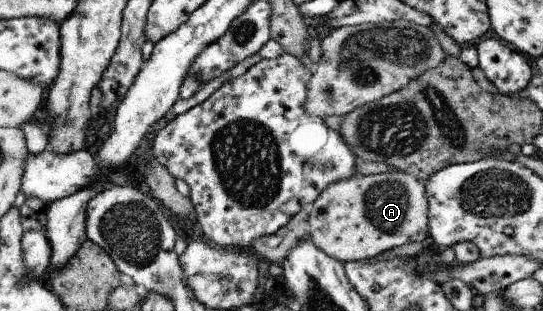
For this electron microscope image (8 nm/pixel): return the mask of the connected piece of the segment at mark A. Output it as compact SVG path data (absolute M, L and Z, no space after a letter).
M401 171L361 177L354 174L349 179L329 185L308 208L309 235L327 255L343 263L365 261L406 243L423 241L429 236L429 203L425 191L423 180Z

